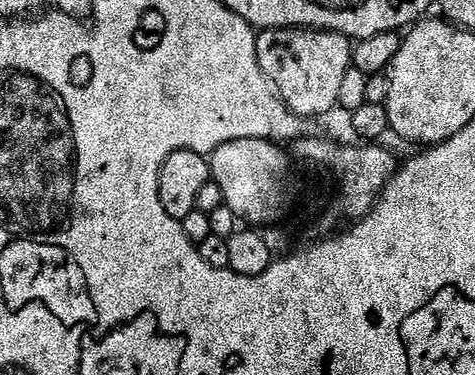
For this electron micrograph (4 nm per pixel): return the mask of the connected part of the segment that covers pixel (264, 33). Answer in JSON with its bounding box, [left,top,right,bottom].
[255,28,352,120]

